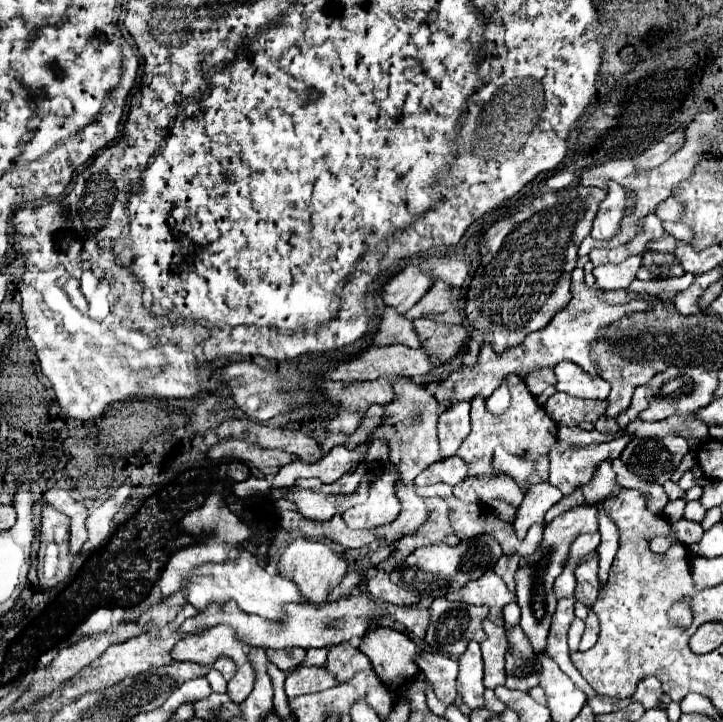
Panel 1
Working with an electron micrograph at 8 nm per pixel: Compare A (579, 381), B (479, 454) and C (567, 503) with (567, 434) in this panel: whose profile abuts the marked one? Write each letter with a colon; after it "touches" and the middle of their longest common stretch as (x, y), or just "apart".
A: apart
B: touches (557, 430)
C: apart

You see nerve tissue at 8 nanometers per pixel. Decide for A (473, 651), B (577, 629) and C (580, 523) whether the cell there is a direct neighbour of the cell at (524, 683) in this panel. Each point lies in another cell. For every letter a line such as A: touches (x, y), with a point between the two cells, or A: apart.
A: apart
B: apart
C: touches (528, 638)

